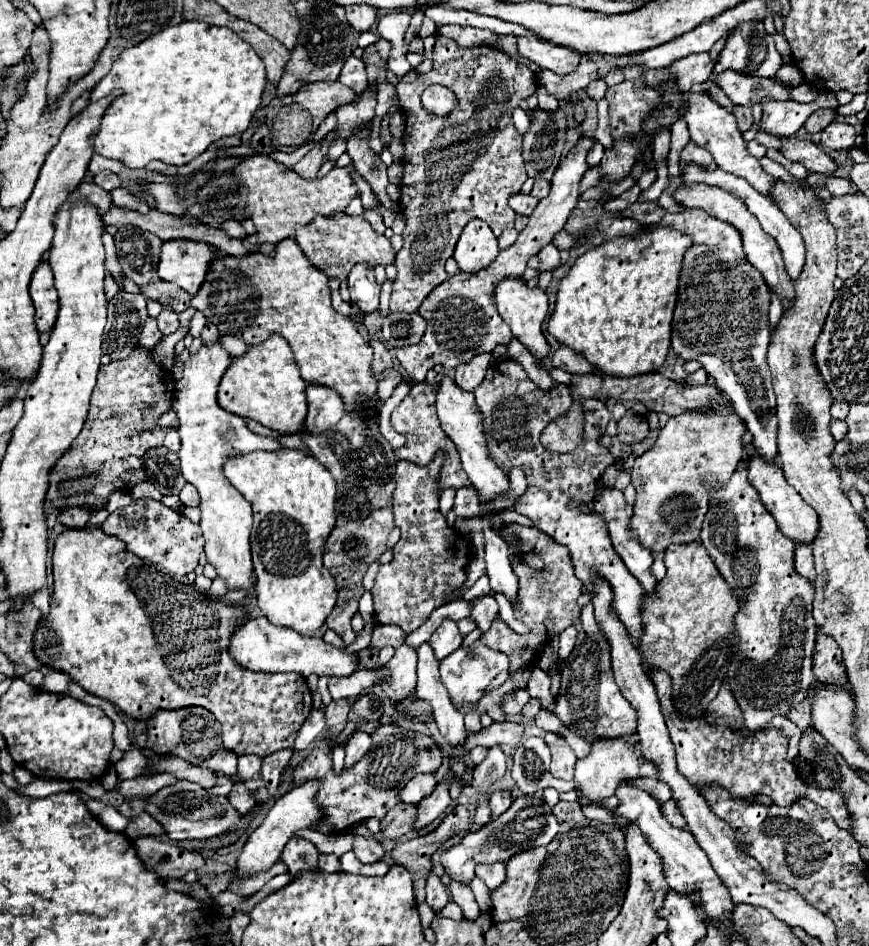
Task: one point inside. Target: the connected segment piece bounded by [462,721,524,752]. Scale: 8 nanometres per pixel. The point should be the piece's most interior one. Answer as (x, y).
(510, 733)

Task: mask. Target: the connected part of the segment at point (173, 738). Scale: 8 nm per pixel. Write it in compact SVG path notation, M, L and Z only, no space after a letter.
M184 707L184 709L160 709L148 721L148 749L154 753L178 755L190 763L206 761L206 767L218 773L234 775L236 773L236 755L222 745L220 723L204 707Z

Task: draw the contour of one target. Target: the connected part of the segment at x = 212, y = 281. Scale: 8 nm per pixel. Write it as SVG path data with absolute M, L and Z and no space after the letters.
M284 239L280 245L274 245L272 255L264 253L248 253L244 257L232 257L224 255L218 249L214 249L216 257L212 259L204 285L200 287L200 293L192 297L190 305L196 307L206 315L210 323L218 327L220 333L234 335L246 343L260 343L264 337L270 333L280 333L288 343L294 353L296 365L300 367L302 379L306 383L316 383L316 385L326 385L332 387L334 391L340 393L344 399L346 409L356 411L358 405L354 403L354 397L358 393L366 395L372 401L380 401L376 395L376 381L370 373L370 361L372 361L372 347L362 339L362 335L356 331L354 323L348 317L342 317L340 313L334 311L330 303L330 287L328 287L328 277L318 271L302 253L298 243L294 239Z

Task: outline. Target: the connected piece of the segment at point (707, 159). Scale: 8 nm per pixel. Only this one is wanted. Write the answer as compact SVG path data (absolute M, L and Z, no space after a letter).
M692 141L682 149L680 153L680 163L688 163L688 161L696 161L698 165L710 165L712 163L712 155L706 153L704 149L700 149L698 145L694 145Z

